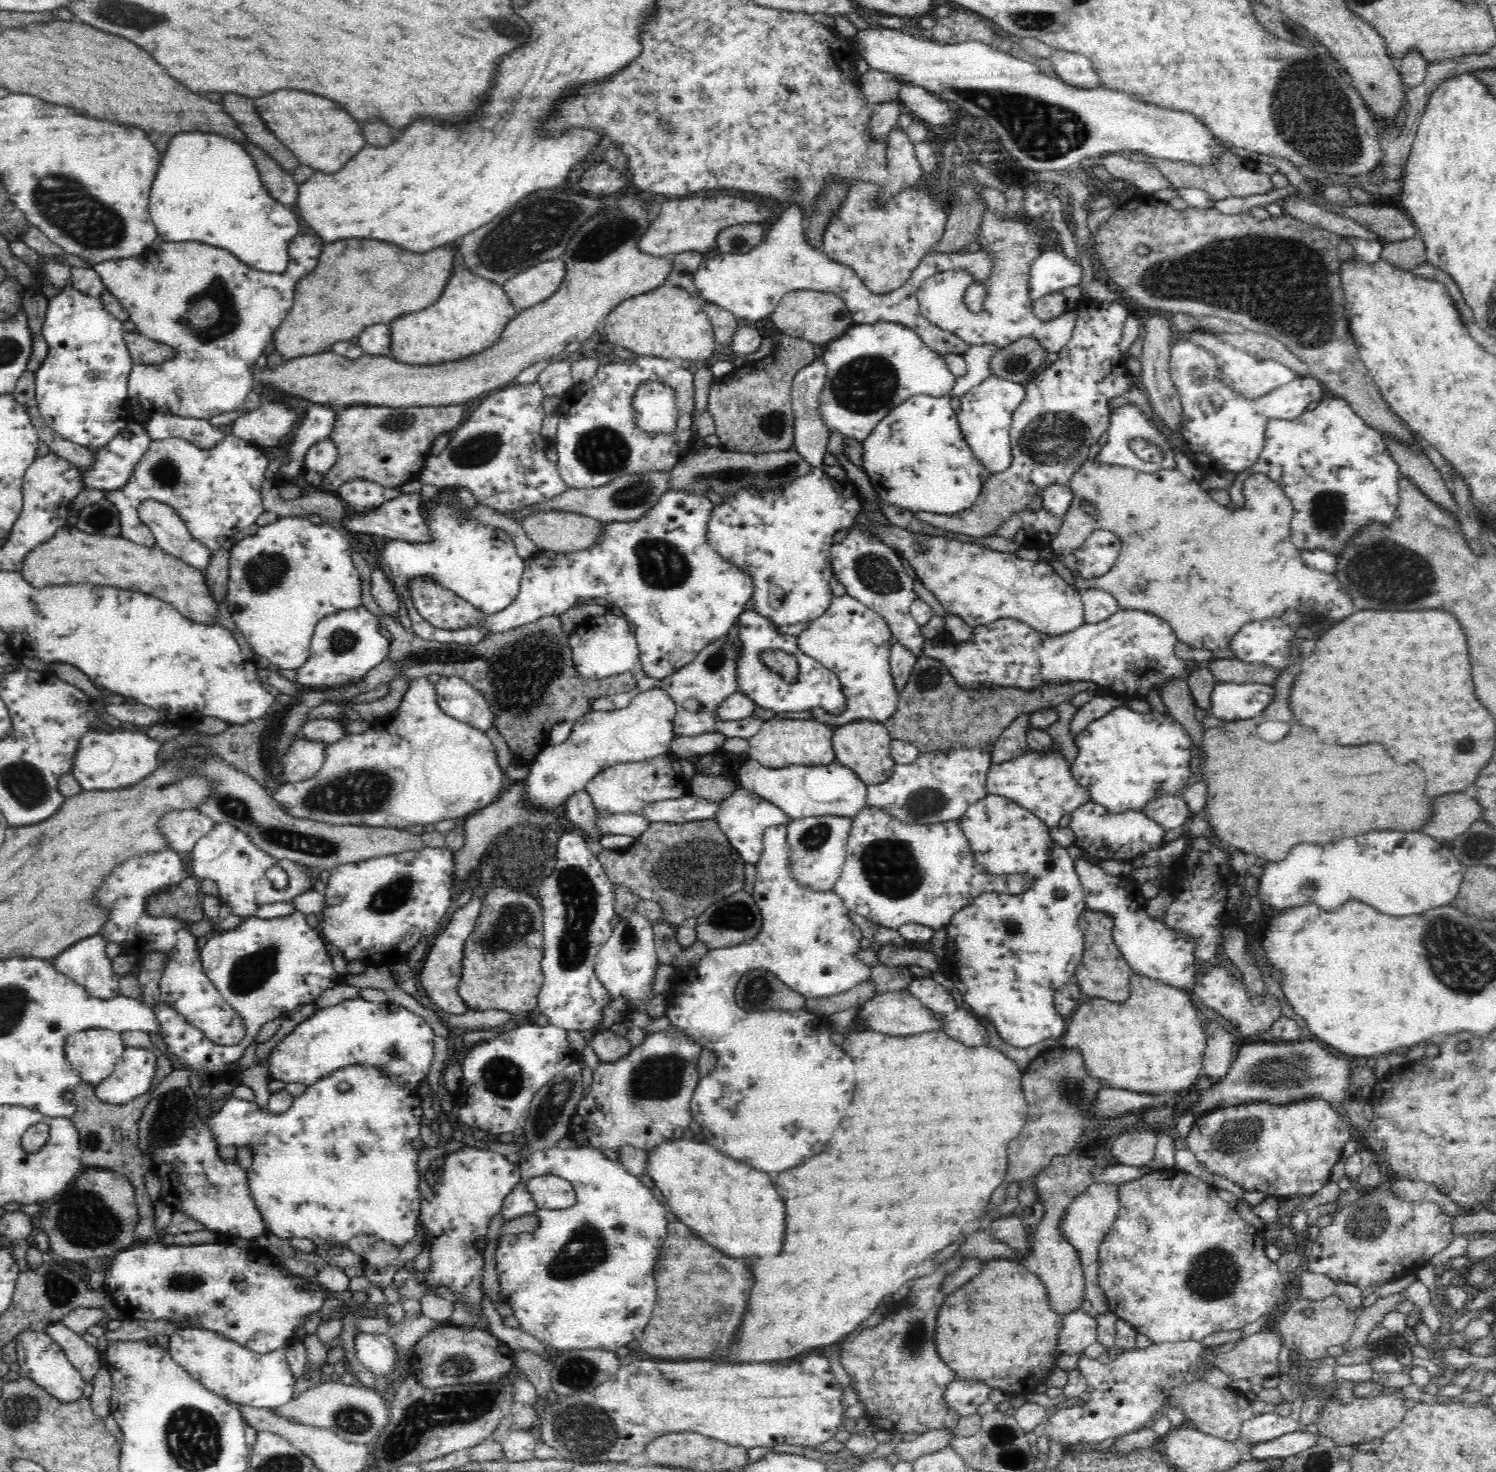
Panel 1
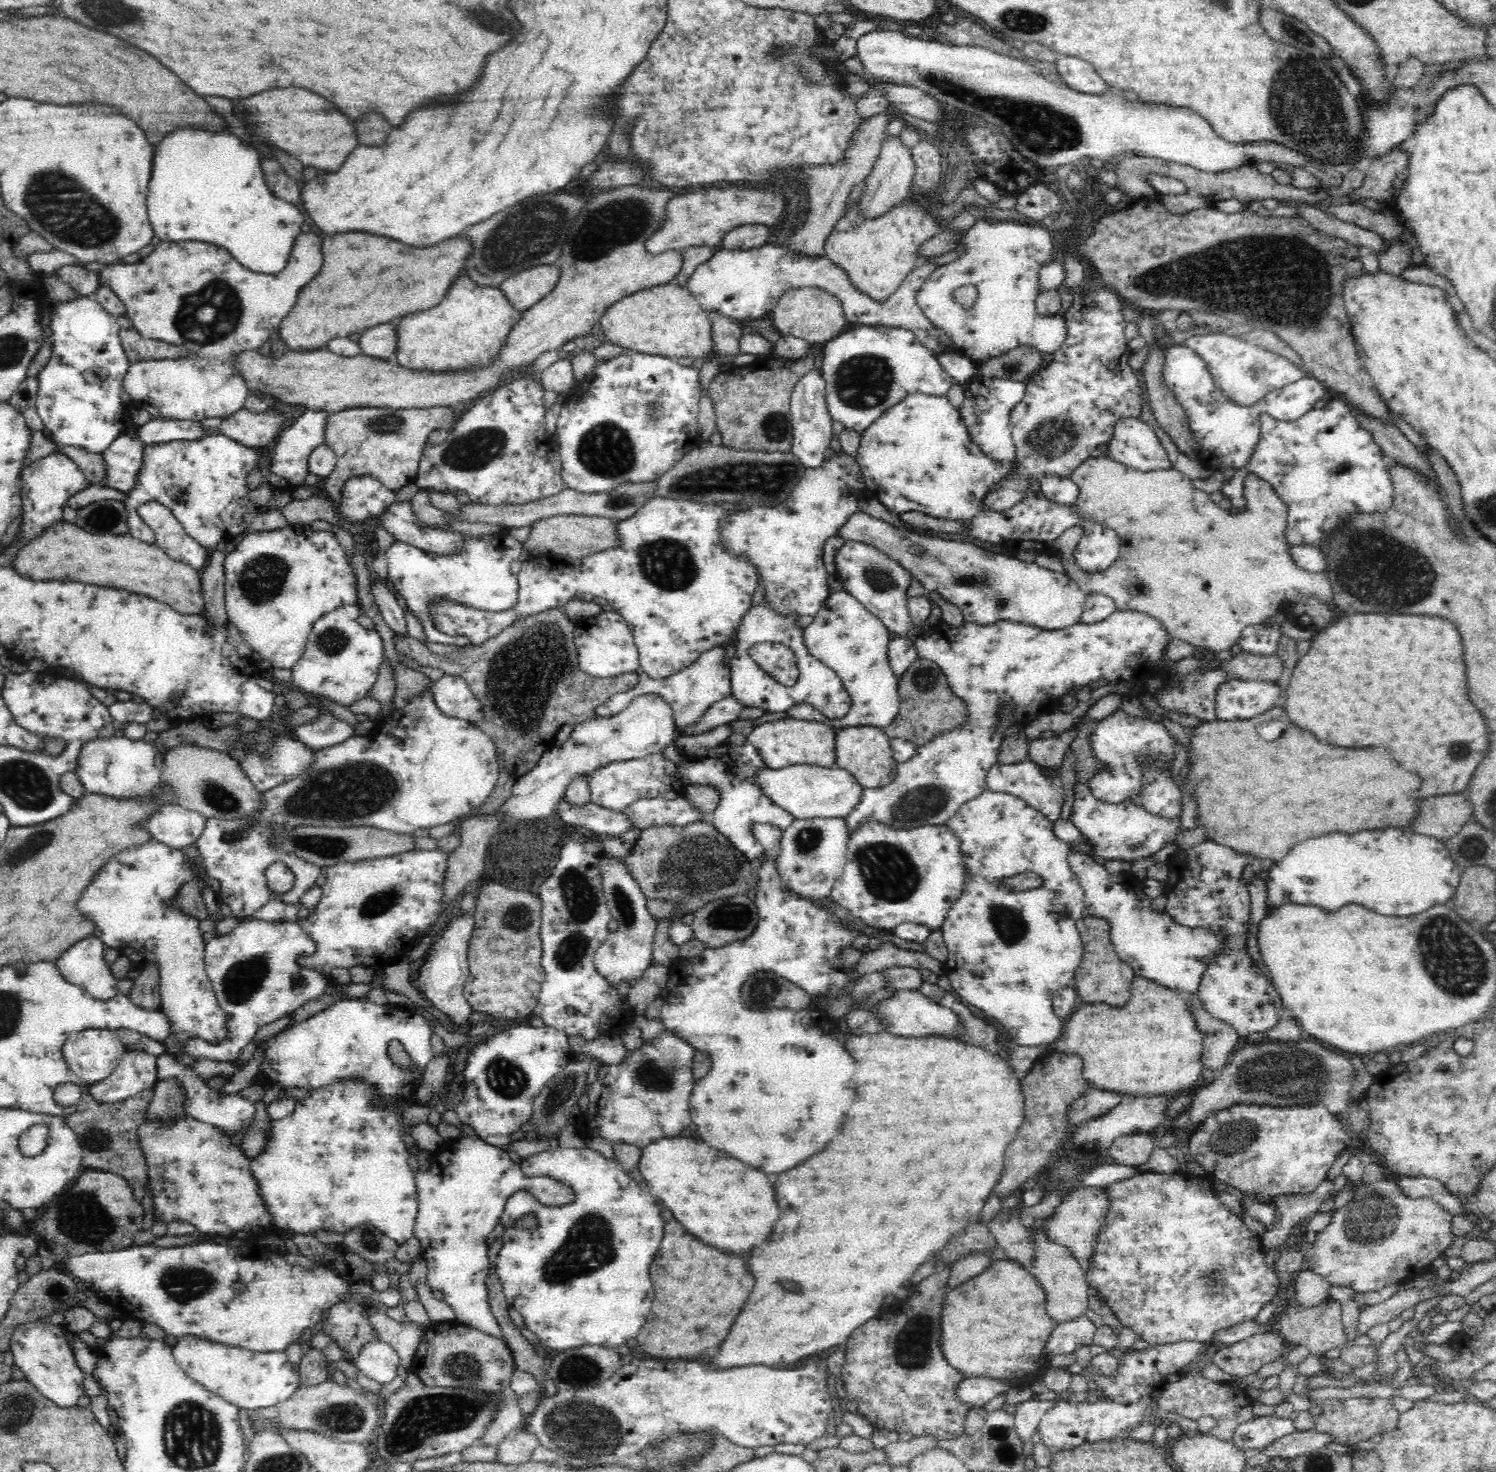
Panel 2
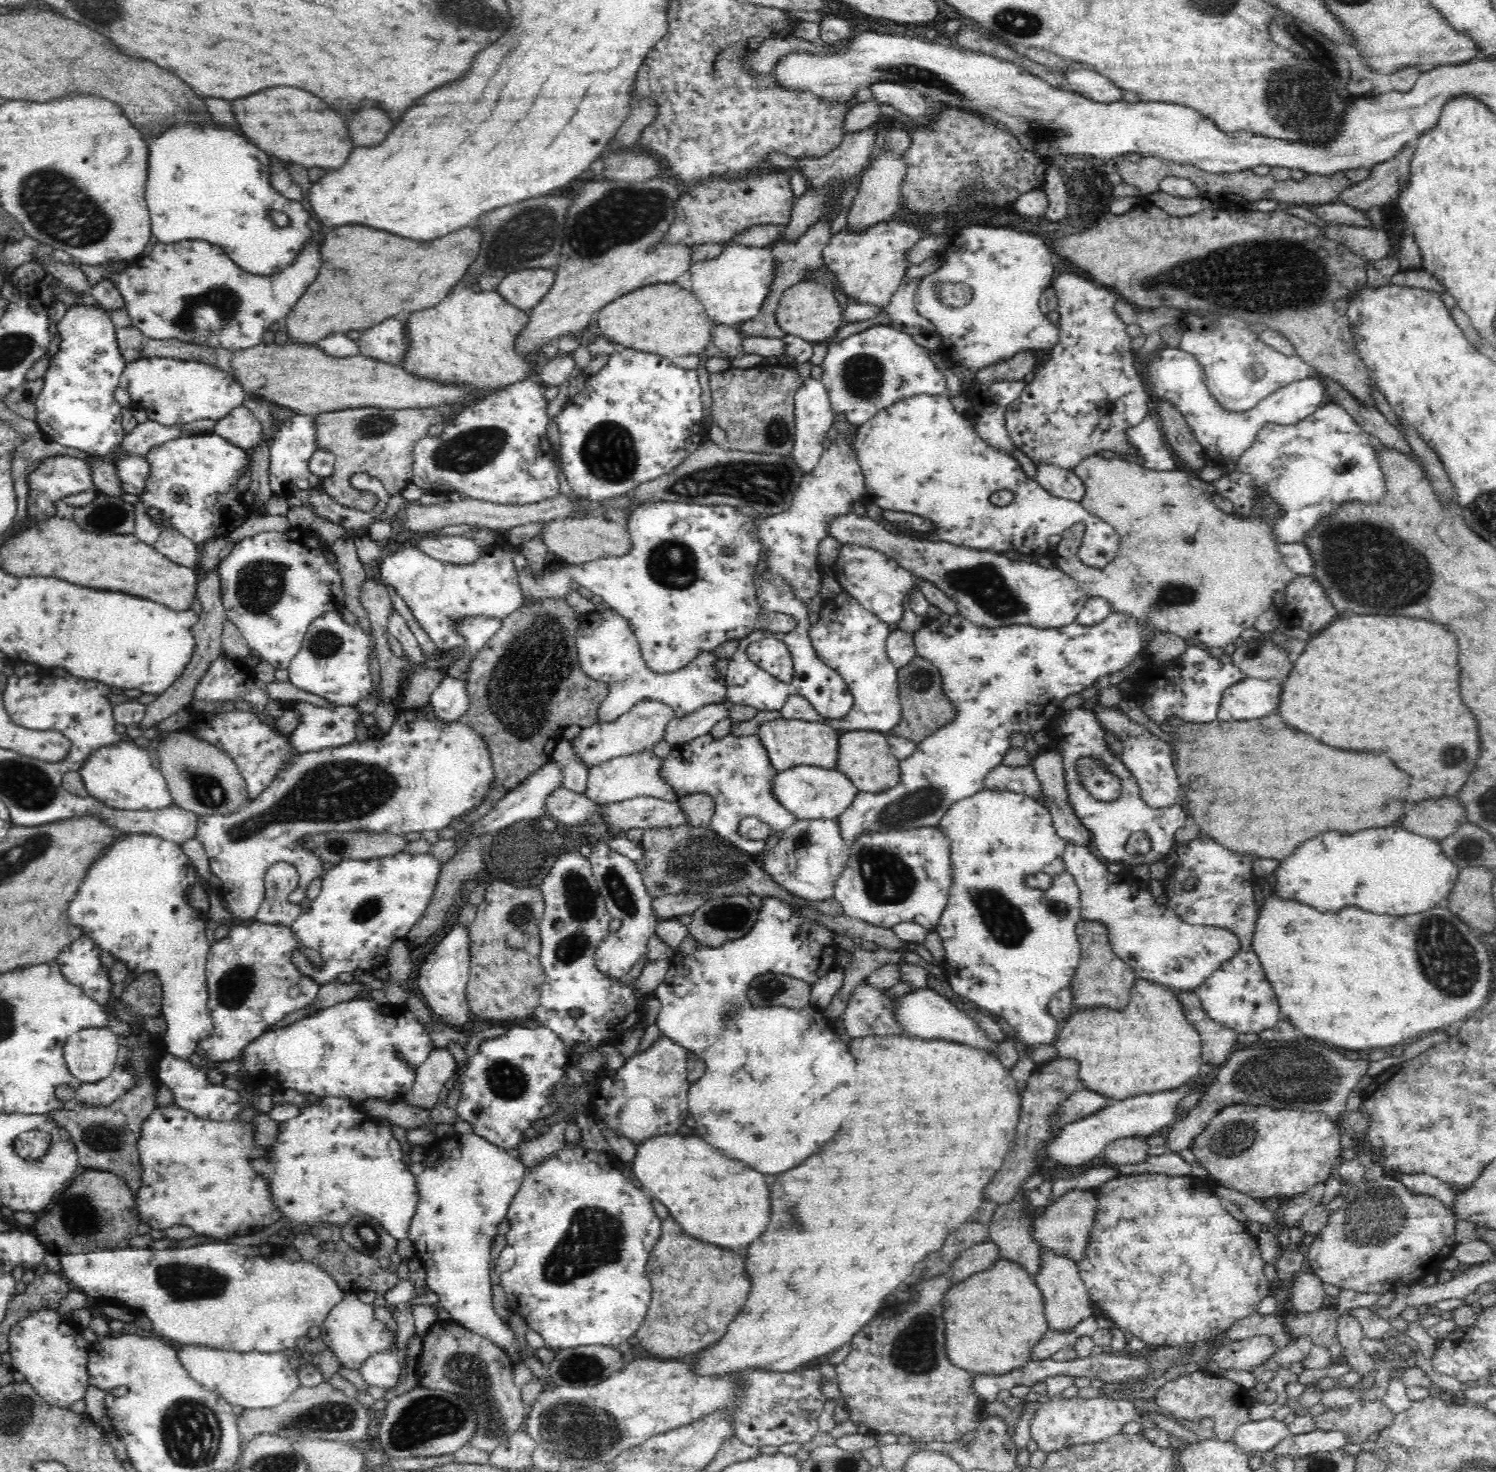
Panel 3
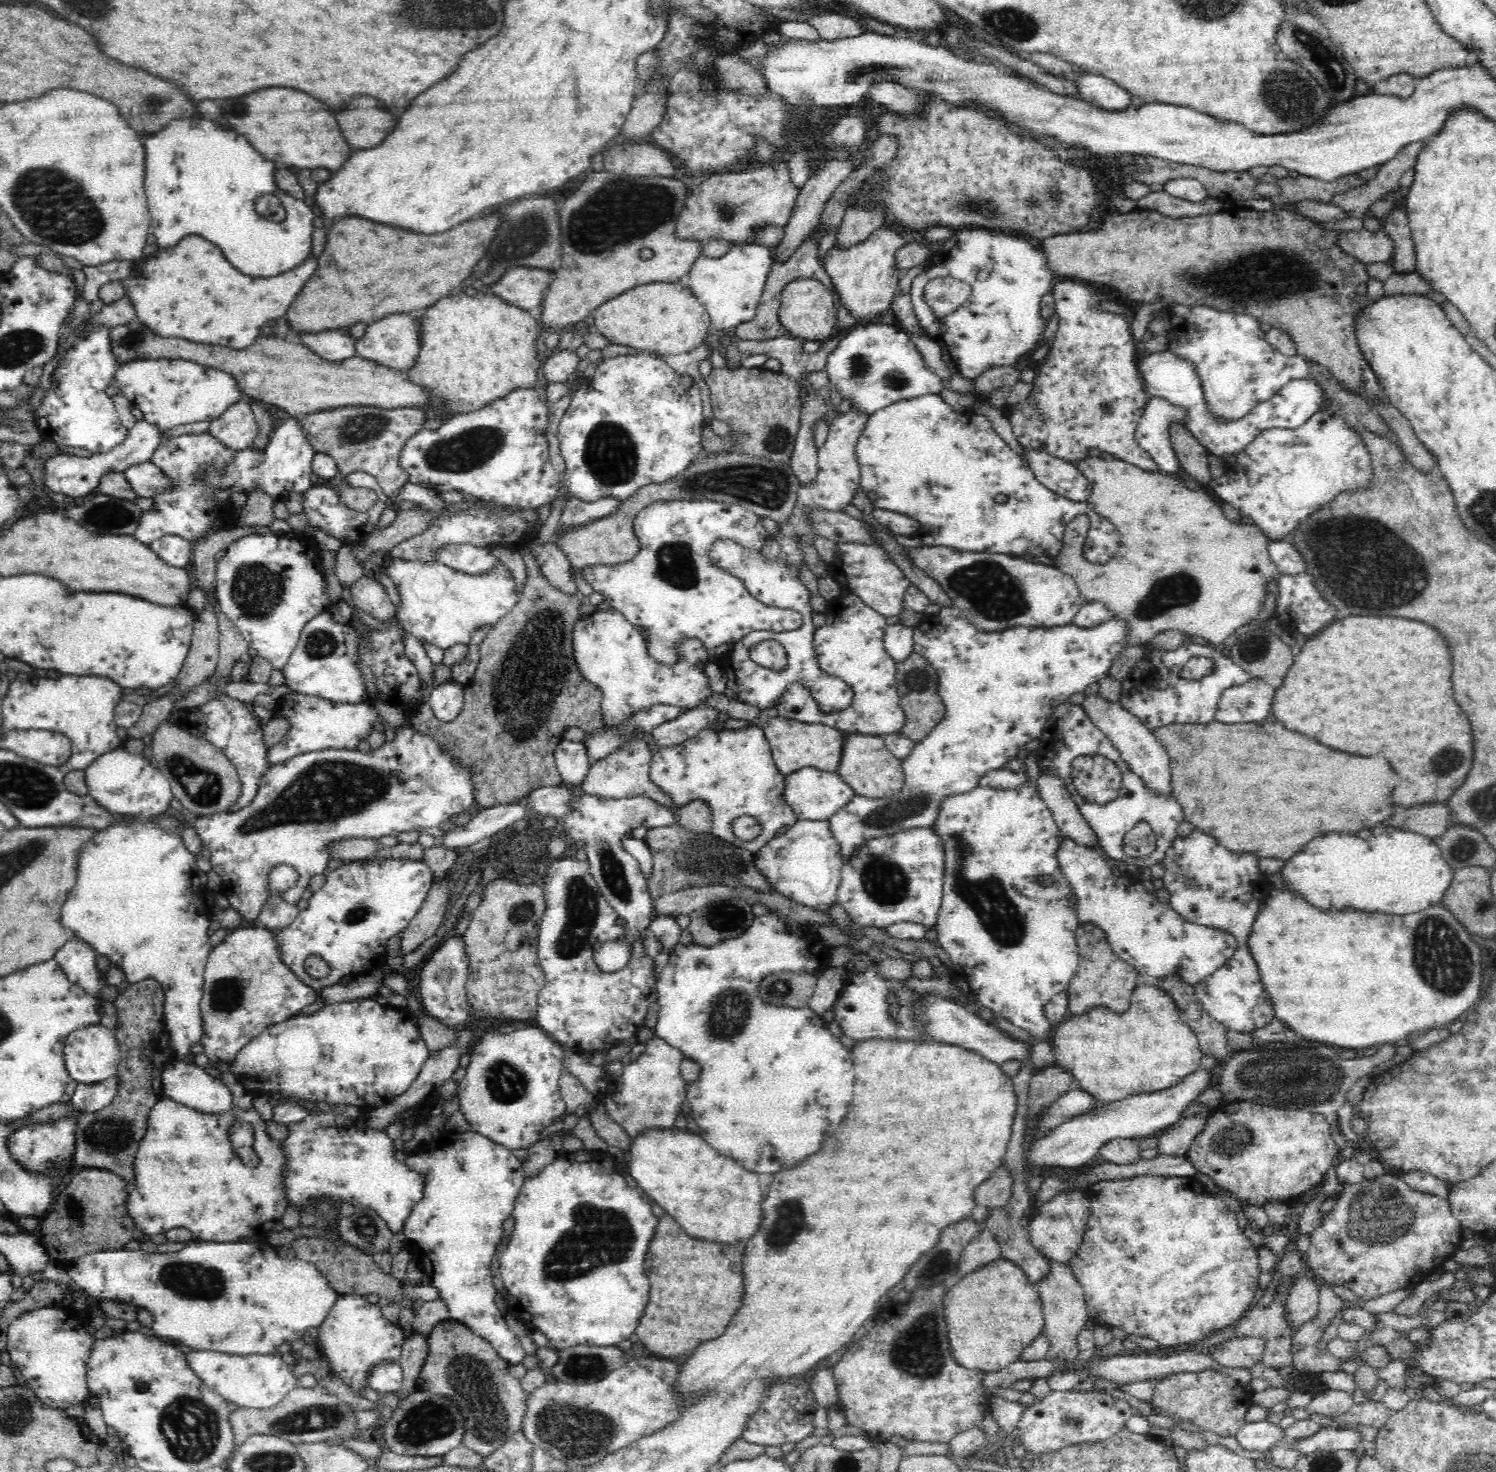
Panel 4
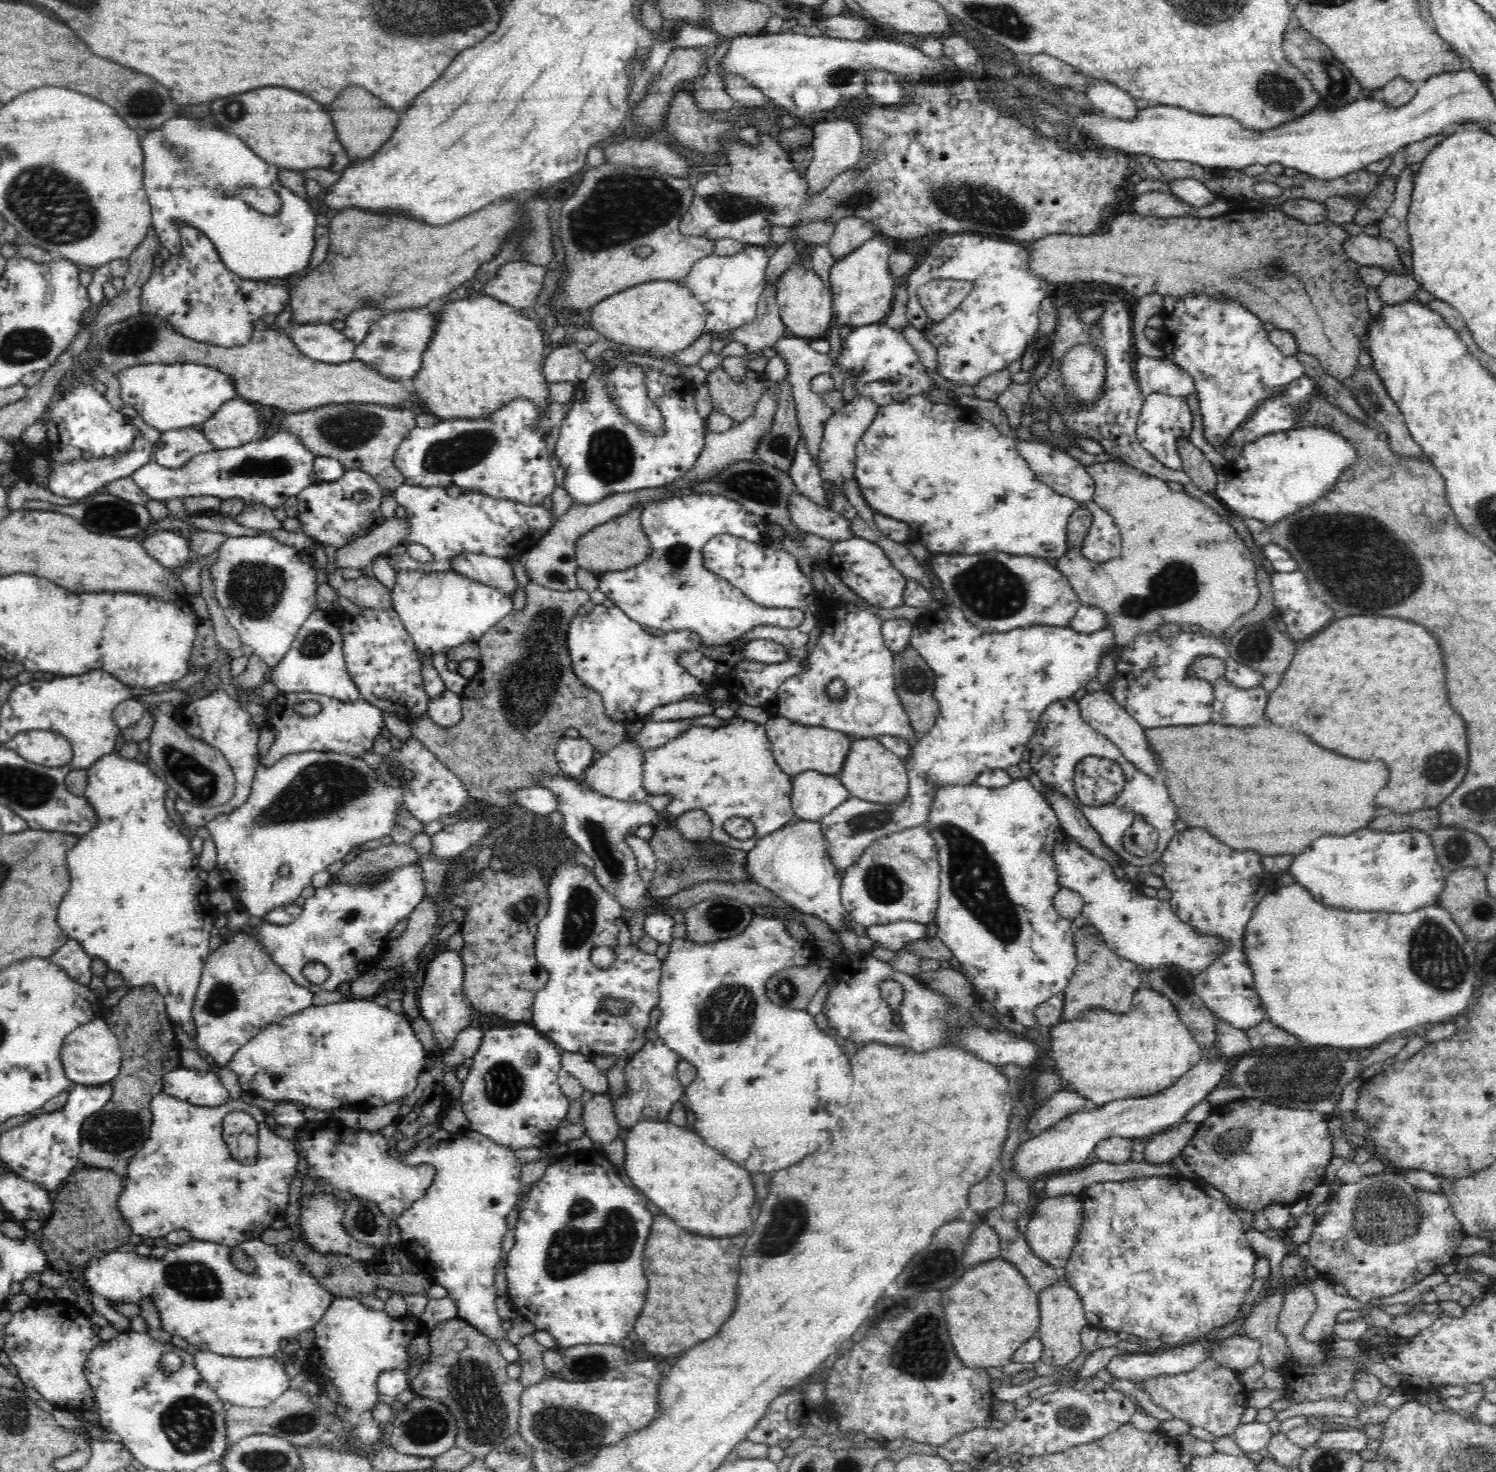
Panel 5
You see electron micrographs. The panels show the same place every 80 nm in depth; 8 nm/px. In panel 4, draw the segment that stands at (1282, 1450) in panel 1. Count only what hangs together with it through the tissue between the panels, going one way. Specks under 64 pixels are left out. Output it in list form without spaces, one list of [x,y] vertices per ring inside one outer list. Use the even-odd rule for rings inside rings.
[[[1327,1428],[1316,1432],[1314,1436],[1291,1441],[1292,1449],[1301,1455],[1308,1455],[1319,1451],[1337,1452],[1338,1450],[1354,1451],[1361,1446],[1362,1435],[1351,1429]]]

